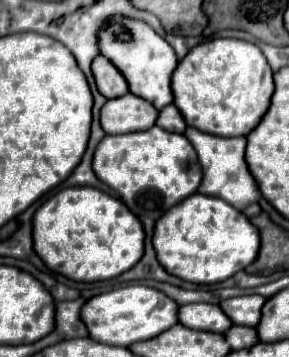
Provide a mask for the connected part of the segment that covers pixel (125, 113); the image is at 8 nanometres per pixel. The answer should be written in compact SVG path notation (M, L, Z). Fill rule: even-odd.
M124 94L120 98L112 98L102 108L102 128L106 134L126 134L148 130L156 124L158 110L140 96Z

